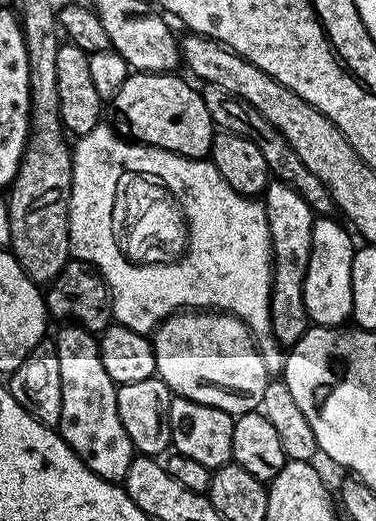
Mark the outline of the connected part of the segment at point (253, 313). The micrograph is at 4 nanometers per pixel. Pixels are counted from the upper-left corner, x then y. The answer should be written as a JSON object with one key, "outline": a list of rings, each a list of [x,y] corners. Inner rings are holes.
{"outline":[[[98,125],[95,129],[91,129],[91,133],[80,136],[76,140],[75,146],[72,148],[73,160],[73,184],[70,187],[70,211],[69,211],[69,250],[72,258],[81,259],[84,263],[89,263],[101,274],[106,285],[109,287],[109,294],[113,296],[113,317],[120,326],[131,329],[135,333],[148,336],[156,331],[158,325],[169,316],[184,312],[186,309],[208,309],[214,313],[224,313],[233,315],[237,319],[245,322],[245,328],[249,330],[253,336],[257,350],[261,352],[263,357],[263,365],[270,376],[277,377],[285,370],[286,352],[278,347],[275,337],[271,333],[271,317],[269,316],[269,294],[271,293],[271,281],[273,280],[273,264],[272,251],[270,249],[270,230],[267,228],[267,217],[264,206],[255,199],[248,196],[235,193],[231,189],[231,185],[227,185],[227,181],[223,181],[223,177],[219,177],[219,173],[215,170],[212,162],[205,159],[189,159],[185,155],[175,154],[173,151],[165,151],[162,147],[149,147],[145,143],[130,141],[128,138],[120,139],[111,128],[106,125]],[[124,167],[133,167],[133,171],[154,171],[157,175],[165,175],[165,183],[169,183],[169,187],[178,190],[177,195],[181,195],[181,199],[185,199],[185,207],[189,207],[189,219],[193,219],[193,224],[187,229],[193,234],[193,251],[189,251],[189,259],[185,259],[185,263],[177,263],[177,267],[129,267],[129,263],[125,263],[125,259],[121,259],[121,255],[117,255],[117,247],[113,247],[113,235],[109,235],[109,199],[113,199],[113,179],[117,179],[117,171],[122,171]]]}

